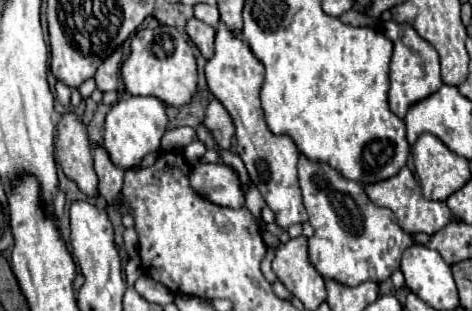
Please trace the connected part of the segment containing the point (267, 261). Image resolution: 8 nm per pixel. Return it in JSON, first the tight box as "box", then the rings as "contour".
{"box":[261,249,276,282],"contour":[[[268,249],[266,256],[261,263],[261,270],[263,275],[266,276],[266,280],[268,280],[268,282],[274,282],[274,280],[276,280],[276,274],[274,274],[271,267],[273,258],[274,250]]]}

